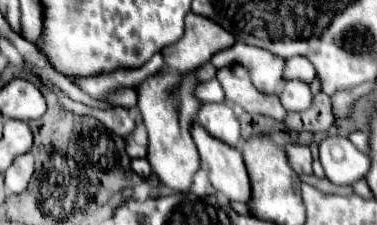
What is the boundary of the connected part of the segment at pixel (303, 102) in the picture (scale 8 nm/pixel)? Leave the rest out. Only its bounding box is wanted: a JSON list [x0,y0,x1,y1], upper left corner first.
[280,80,312,112]

